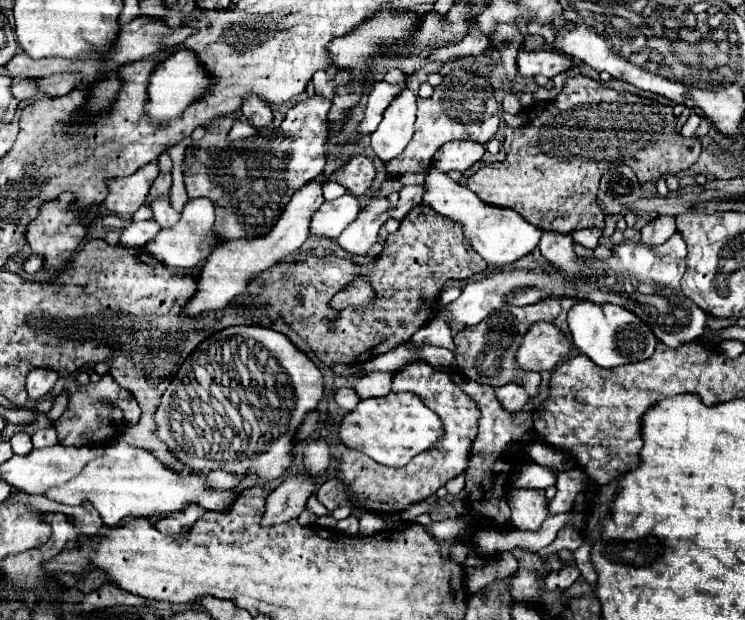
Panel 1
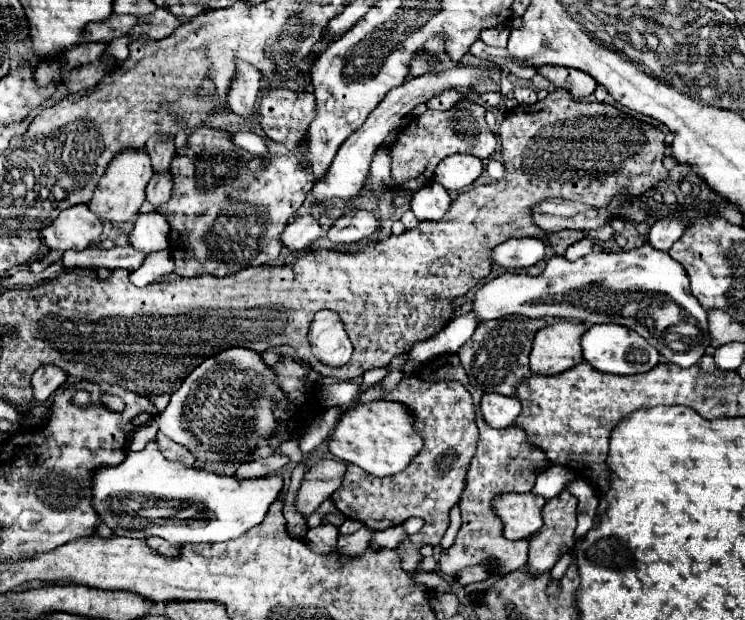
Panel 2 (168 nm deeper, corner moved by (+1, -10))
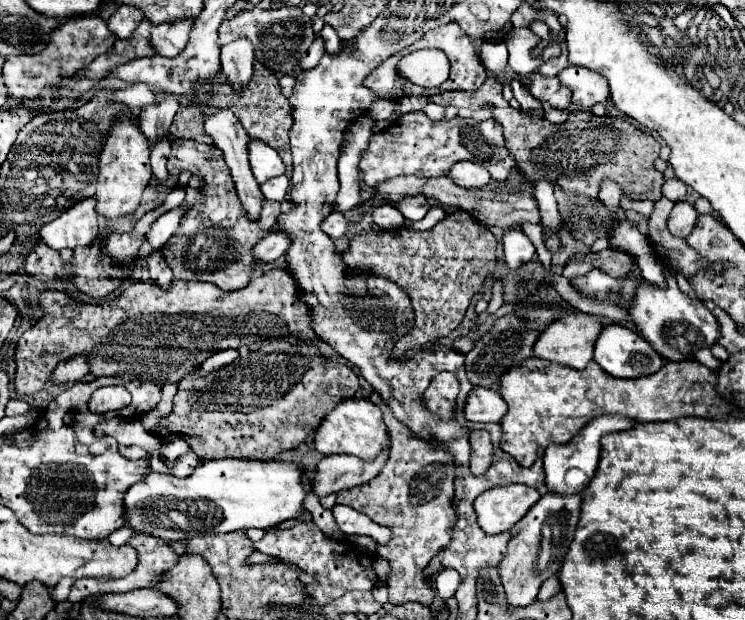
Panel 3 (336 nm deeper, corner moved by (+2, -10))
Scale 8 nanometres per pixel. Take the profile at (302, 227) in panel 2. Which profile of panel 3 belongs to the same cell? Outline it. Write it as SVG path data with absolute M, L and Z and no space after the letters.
M271 232L269 236L265 236L253 250L253 256L255 260L259 262L273 262L281 256L285 256L287 252L287 246L289 246L289 236L285 232Z

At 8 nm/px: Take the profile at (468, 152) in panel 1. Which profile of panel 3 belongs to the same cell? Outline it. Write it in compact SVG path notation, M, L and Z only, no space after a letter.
M471 162L453 164L447 176L461 188L485 188L491 180L489 172L483 166L471 164Z

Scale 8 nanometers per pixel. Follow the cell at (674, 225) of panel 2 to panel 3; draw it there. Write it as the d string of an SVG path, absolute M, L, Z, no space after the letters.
M677 202L667 218L667 228L677 238L687 238L695 226L697 210L689 202Z

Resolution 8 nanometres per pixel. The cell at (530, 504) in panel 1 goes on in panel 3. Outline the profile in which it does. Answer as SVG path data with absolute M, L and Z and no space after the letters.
M509 484L491 488L477 496L473 508L477 512L479 526L487 534L501 534L505 530L511 530L539 498L541 494L535 488Z

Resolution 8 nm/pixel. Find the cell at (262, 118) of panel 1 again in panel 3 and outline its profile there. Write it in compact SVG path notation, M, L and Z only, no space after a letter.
M237 40L221 48L221 66L227 76L227 84L239 92L247 88L255 72L255 54L249 40Z

